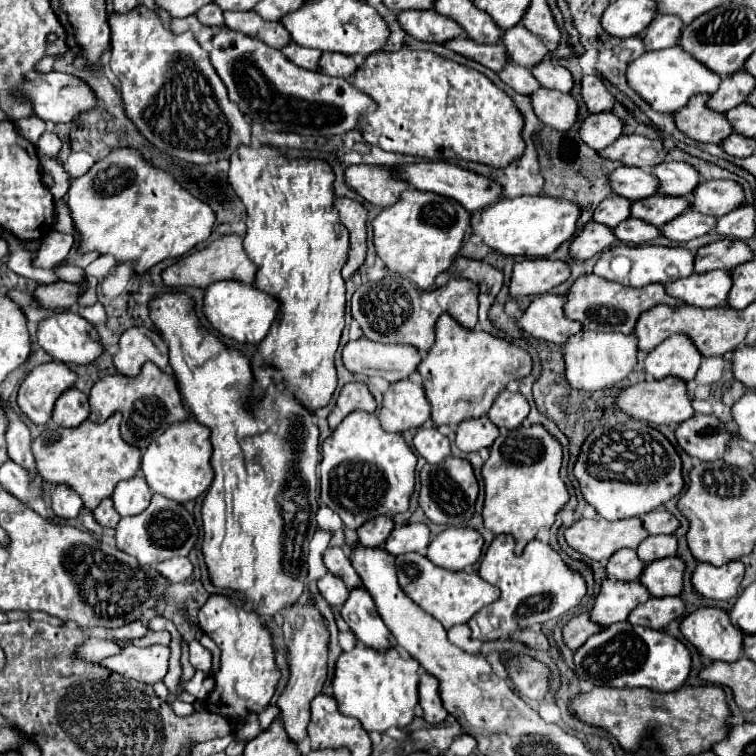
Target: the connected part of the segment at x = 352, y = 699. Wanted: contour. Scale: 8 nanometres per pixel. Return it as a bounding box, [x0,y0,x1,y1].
[333,645,419,733]

